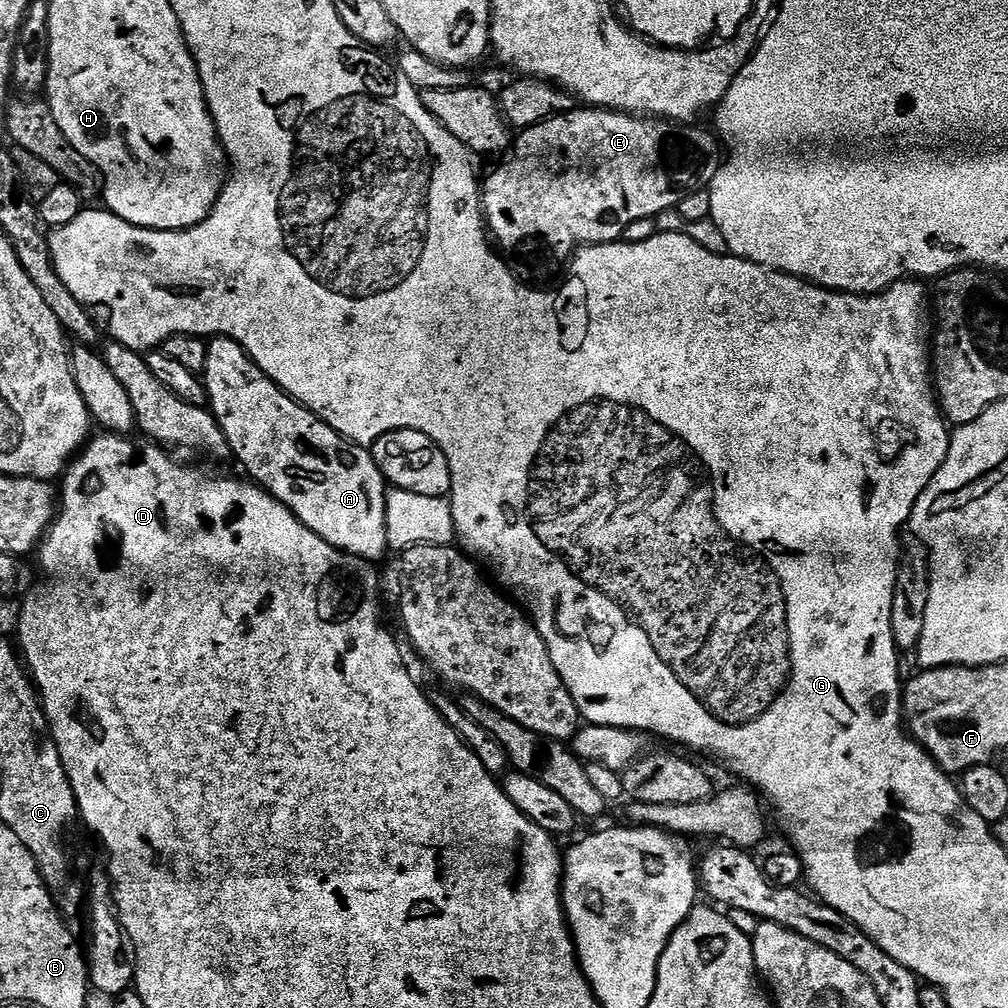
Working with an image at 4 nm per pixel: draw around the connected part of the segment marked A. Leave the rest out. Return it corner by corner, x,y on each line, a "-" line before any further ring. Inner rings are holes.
217,336
209,339
207,345
208,353
206,354
206,366
202,373
202,381
207,392
206,404
212,415
215,416
217,424
222,430
222,434
226,436
229,453
231,453
233,457
237,456
237,458
240,459
241,466
249,472
245,473
247,473
255,483
259,484
265,492
271,494
275,500
283,502
307,528
314,530
314,534
318,534
326,542
330,542
330,546
340,549
341,552
347,552
348,555
355,556
364,562
373,562
372,560
378,559
383,552
387,553
389,547
388,539
386,538
386,481
382,473
378,470
378,466
374,462
371,451
369,451
367,447
346,439
345,436
339,436
327,422
319,420
309,408
305,408
304,405
299,404
294,397
281,390
281,388
253,362
247,350
245,350
237,340
231,340
229,336

